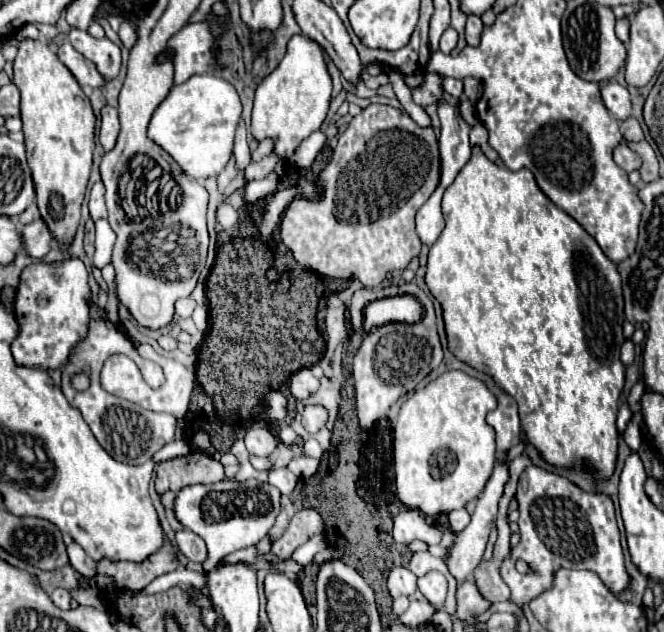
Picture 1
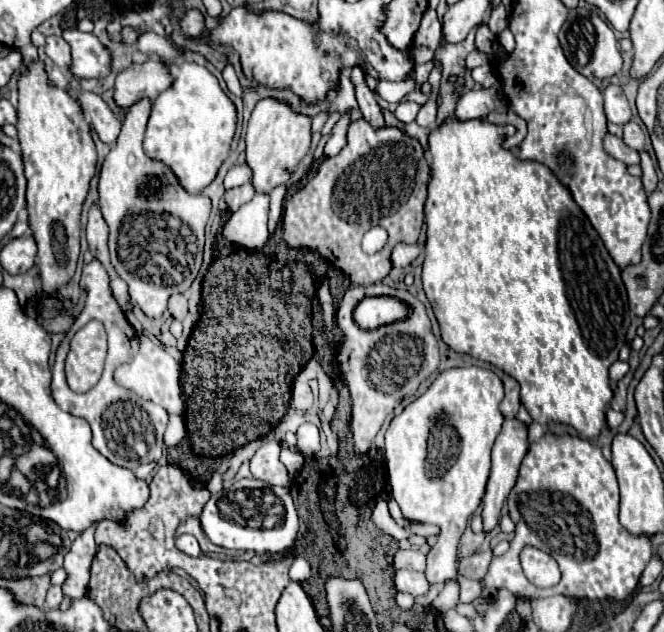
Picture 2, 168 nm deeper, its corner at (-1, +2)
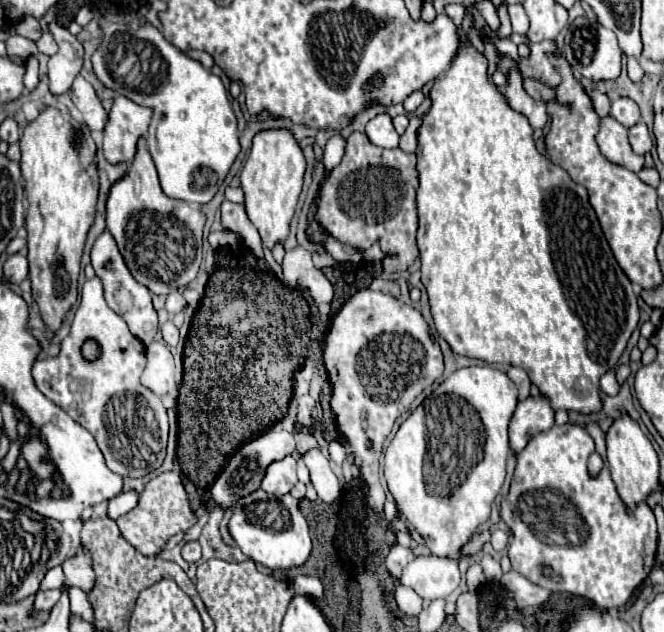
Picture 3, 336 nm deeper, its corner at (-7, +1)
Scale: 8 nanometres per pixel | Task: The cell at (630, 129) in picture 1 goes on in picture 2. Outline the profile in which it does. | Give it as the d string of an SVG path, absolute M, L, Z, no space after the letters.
M627 122L625 126L623 126L623 140L625 140L625 144L629 146L629 148L633 148L633 150L643 150L643 142L645 142L645 136L643 136L643 130L641 130L641 126L637 124L637 122Z

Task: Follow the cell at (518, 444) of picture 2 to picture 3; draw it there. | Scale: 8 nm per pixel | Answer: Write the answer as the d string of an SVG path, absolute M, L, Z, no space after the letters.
M545 395L537 397L527 397L521 401L515 409L515 415L509 423L509 439L511 439L511 449L519 453L527 441L541 431L551 429L555 423L555 411L551 409L551 403Z

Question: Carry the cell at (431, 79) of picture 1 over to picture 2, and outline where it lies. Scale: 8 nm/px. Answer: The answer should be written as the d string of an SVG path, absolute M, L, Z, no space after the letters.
M401 102L397 106L397 110L395 110L395 116L401 122L413 122L415 116L417 116L417 112L419 112L419 108L421 108L421 104L417 104L417 102Z

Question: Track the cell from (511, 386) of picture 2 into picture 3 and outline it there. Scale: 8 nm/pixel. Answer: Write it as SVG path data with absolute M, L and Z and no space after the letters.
M509 367L509 369L507 369L507 377L509 377L515 385L519 385L519 401L527 399L527 397L529 397L529 387L531 387L531 381L529 381L527 373L525 373L521 367Z

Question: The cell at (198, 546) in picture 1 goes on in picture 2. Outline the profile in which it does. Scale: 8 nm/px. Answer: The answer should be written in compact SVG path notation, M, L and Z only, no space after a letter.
M183 534L177 538L177 548L189 556L199 556L201 554L201 548L197 544L197 540L191 536L191 534Z

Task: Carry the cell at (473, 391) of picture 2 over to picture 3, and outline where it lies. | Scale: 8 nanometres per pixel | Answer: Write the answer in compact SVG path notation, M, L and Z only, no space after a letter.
M489 365L457 369L411 413L389 443L385 451L385 479L389 491L399 505L399 513L423 537L431 553L453 557L459 545L465 545L475 529L489 519L491 505L505 479L505 463L509 457L507 427L515 407L517 387L503 371L491 369Z

